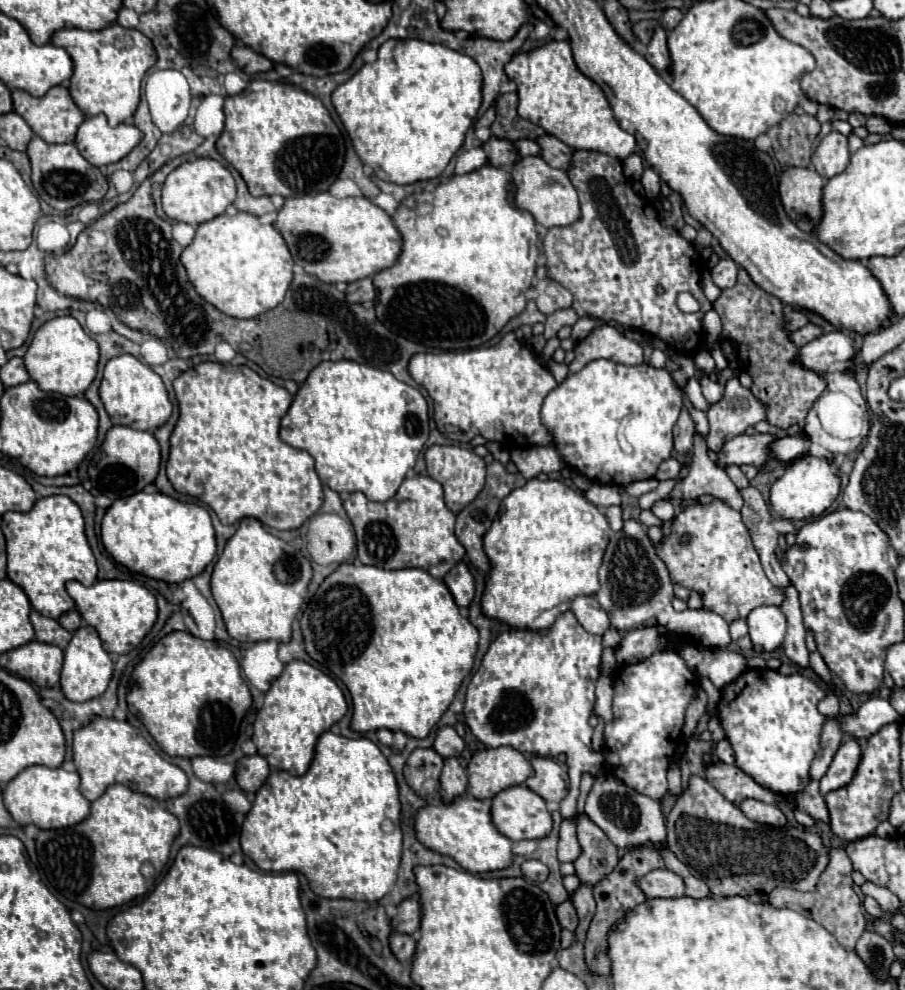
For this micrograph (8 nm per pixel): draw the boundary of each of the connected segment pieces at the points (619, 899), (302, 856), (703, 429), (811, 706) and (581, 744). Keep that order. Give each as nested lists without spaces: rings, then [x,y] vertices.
[[[646,842],[638,848],[628,848],[624,856],[618,860],[618,866],[604,876],[596,886],[594,886],[594,898],[596,898],[596,914],[592,918],[588,938],[586,938],[586,964],[590,970],[598,974],[610,974],[610,956],[608,956],[608,932],[614,922],[618,922],[630,908],[642,904],[646,900],[644,892],[638,886],[638,880],[646,876],[650,870],[660,868],[660,854],[654,850],[652,842]]]
[[[324,732],[318,738],[310,770],[304,776],[274,770],[266,784],[256,792],[252,810],[242,826],[240,844],[244,854],[262,870],[302,872],[312,890],[322,898],[346,898],[358,902],[380,900],[394,888],[402,860],[400,788],[386,756],[368,738],[346,738]]]
[[[684,400],[686,402],[686,408],[690,410],[690,414],[692,414],[692,418],[694,418],[694,422],[696,422],[696,430],[698,430],[698,434],[702,434],[702,436],[706,436],[708,434],[708,420],[706,420],[706,412],[700,412],[700,410],[696,410],[688,400]]]
[[[750,668],[738,676],[736,682],[728,684],[722,690],[722,700],[718,704],[718,718],[724,726],[726,740],[732,744],[736,754],[736,766],[742,768],[746,774],[750,774],[756,782],[770,790],[778,790],[778,794],[790,794],[794,798],[796,808],[808,812],[814,820],[830,822],[828,806],[818,790],[818,782],[808,778],[808,768],[818,752],[820,746],[820,734],[822,726],[826,722],[826,716],[818,712],[816,704],[826,698],[826,690],[816,686],[812,680],[808,680],[802,674],[790,674],[782,676],[770,668]]]
[[[564,612],[552,628],[548,630],[508,630],[502,632],[488,648],[482,668],[472,676],[466,692],[464,702],[464,718],[470,726],[472,734],[488,748],[498,746],[512,746],[520,752],[538,754],[546,758],[556,758],[558,754],[568,756],[568,770],[570,770],[570,794],[560,802],[562,818],[570,818],[576,812],[576,798],[578,798],[578,784],[582,772],[590,772],[598,776],[602,772],[604,756],[602,752],[594,752],[592,748],[592,734],[594,728],[590,726],[590,716],[594,710],[594,686],[600,676],[600,636],[588,634],[580,622],[576,620],[574,612]]]

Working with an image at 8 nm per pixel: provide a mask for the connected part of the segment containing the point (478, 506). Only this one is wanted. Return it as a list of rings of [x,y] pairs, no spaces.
[[[492,462],[488,464],[488,474],[486,474],[486,486],[484,490],[458,514],[458,520],[456,520],[456,536],[460,540],[460,544],[466,548],[466,554],[468,554],[468,560],[472,562],[472,566],[476,566],[478,570],[482,572],[490,572],[490,560],[486,556],[486,552],[482,550],[484,548],[484,534],[488,532],[488,528],[492,526],[492,520],[496,518],[496,512],[500,508],[500,502],[506,498],[506,494],[510,494],[510,490],[518,488],[518,486],[524,486],[526,484],[526,478],[516,472],[516,474],[510,474],[506,472],[506,468],[500,464],[500,462]]]

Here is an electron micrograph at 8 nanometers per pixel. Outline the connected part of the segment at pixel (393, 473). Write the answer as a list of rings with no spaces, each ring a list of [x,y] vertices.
[[[354,360],[320,362],[308,374],[306,382],[294,396],[290,410],[282,418],[280,438],[294,448],[306,450],[316,460],[320,480],[338,494],[362,492],[374,502],[386,502],[398,492],[428,440],[428,404],[416,388],[396,380],[386,370],[358,364]]]

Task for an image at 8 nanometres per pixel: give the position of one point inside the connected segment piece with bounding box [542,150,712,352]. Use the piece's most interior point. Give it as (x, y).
(613, 260)

